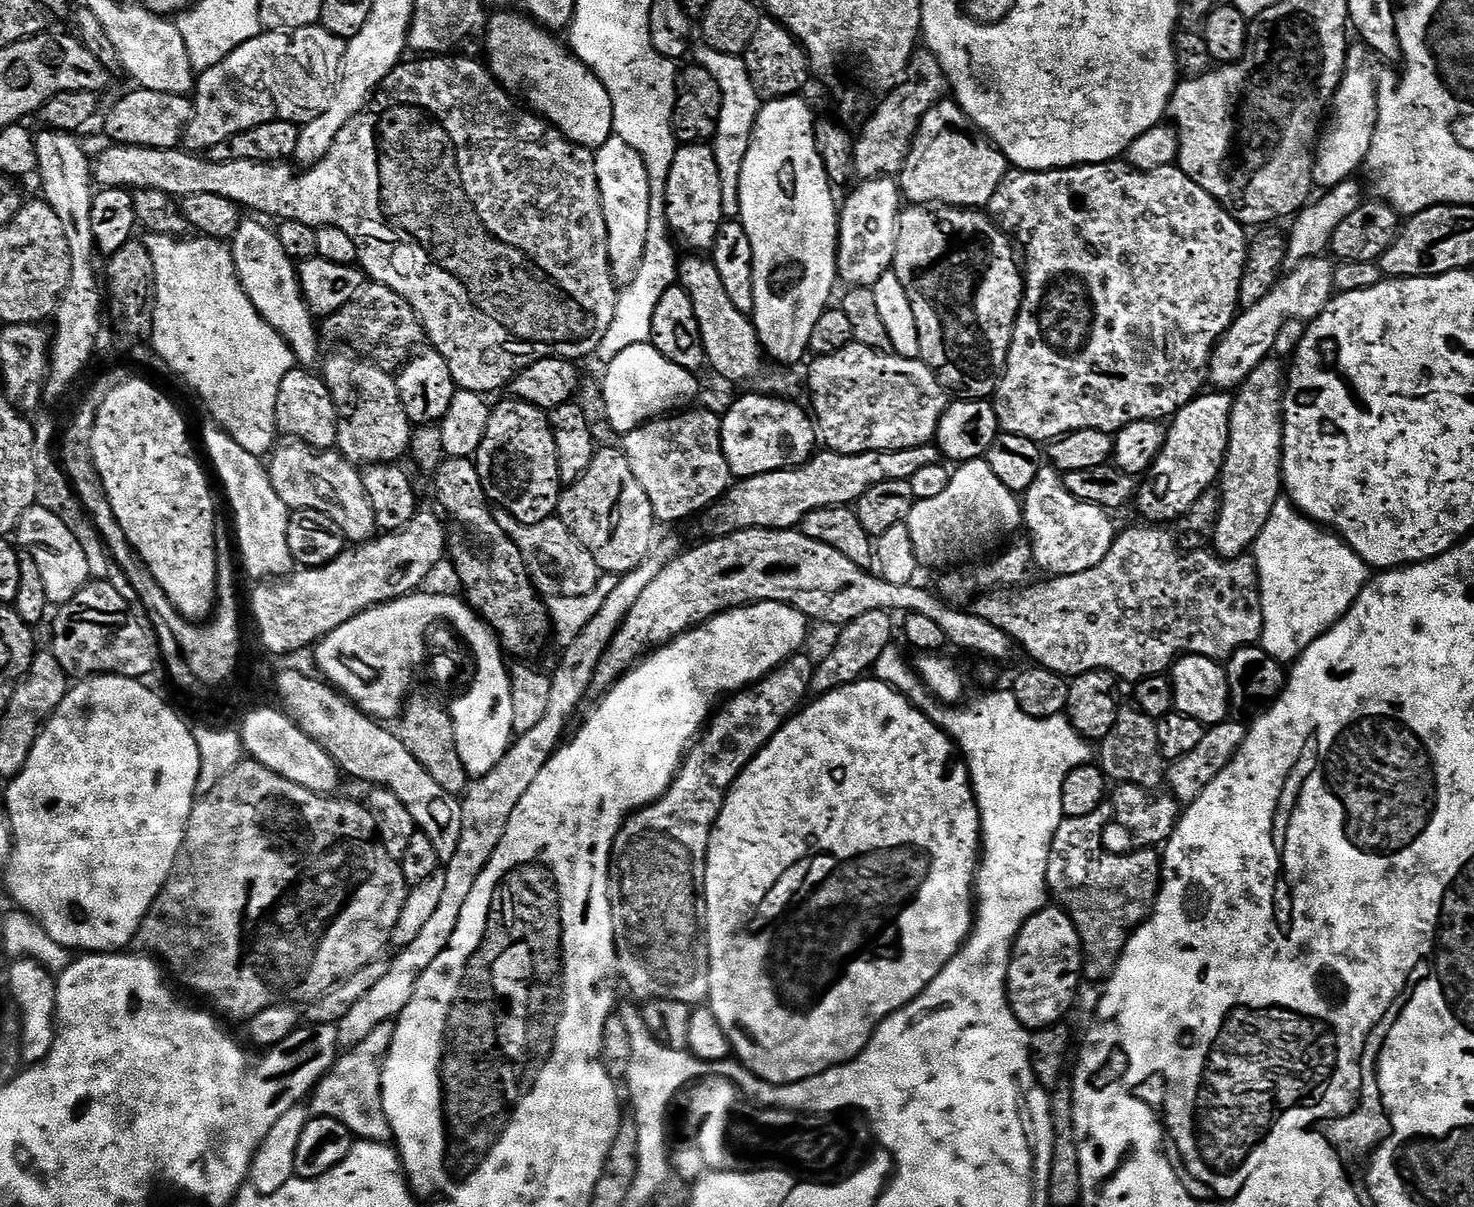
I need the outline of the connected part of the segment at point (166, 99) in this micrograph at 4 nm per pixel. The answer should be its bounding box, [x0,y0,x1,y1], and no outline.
[102,87,192,148]

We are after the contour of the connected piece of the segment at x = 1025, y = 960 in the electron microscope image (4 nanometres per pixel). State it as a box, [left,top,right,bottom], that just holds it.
[1008,906,1083,1030]

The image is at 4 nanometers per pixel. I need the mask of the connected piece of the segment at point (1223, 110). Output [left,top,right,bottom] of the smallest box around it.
[1167,14,1346,226]

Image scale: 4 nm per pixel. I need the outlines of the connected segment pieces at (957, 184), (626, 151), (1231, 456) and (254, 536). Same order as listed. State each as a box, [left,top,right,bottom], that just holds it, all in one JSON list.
[[898,98,1010,210],[595,134,650,286],[1210,358,1286,560],[204,422,294,582]]

